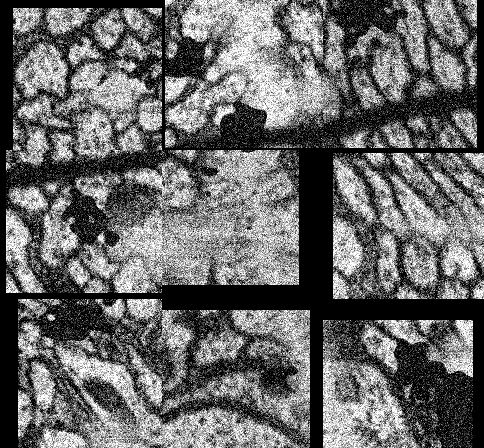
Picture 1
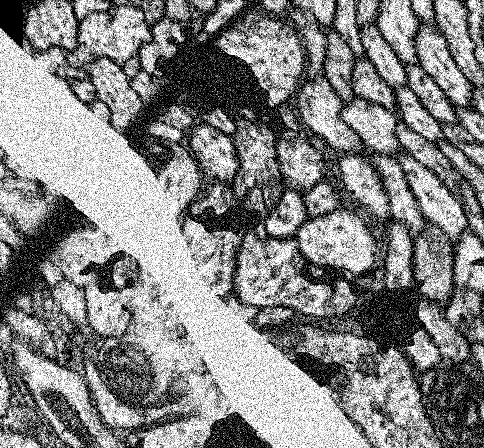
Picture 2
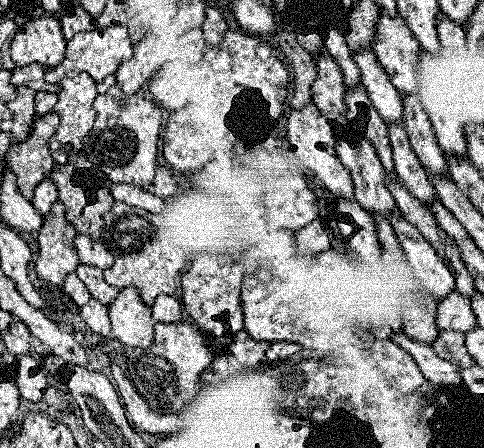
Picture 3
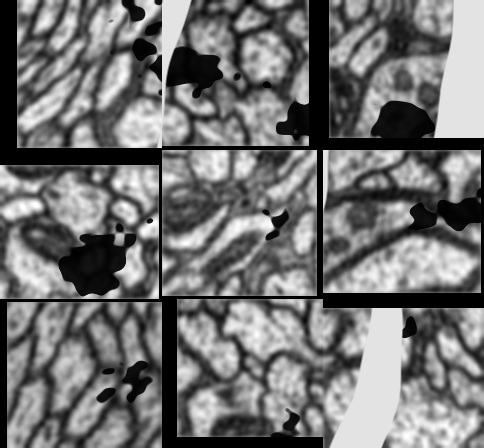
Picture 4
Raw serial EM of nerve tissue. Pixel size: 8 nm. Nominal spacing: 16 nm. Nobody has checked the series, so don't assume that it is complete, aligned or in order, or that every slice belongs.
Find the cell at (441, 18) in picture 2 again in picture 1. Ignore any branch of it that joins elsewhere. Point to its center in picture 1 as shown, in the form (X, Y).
(448, 70)

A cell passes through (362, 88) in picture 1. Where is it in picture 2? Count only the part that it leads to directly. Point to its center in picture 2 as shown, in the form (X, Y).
(391, 72)

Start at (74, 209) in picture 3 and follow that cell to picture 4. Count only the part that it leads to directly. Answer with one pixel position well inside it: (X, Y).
(76, 208)

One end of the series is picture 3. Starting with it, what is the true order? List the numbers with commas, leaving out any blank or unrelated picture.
3, 4, 2, 1

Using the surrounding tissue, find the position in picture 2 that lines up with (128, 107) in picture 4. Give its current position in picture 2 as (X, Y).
(357, 219)

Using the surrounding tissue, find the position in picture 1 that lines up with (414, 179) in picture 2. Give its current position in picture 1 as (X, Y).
(404, 200)

